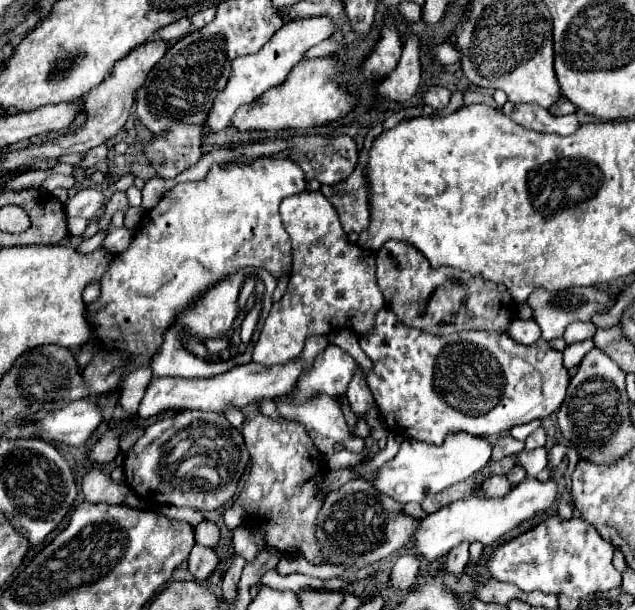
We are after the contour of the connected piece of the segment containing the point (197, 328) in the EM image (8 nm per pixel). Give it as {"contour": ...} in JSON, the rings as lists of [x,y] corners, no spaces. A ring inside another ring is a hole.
{"contour":[[[243,268],[243,272],[235,272],[235,276],[227,276],[227,280],[221,280],[207,292],[191,312],[183,312],[179,320],[173,324],[173,328],[167,330],[163,348],[155,354],[155,360],[151,362],[153,376],[155,378],[211,378],[217,374],[223,374],[235,366],[249,364],[251,354],[253,354],[253,344],[259,340],[263,322],[271,310],[271,296],[275,290],[275,280],[271,280],[269,272],[263,272],[261,268]],[[239,296],[255,296],[251,302],[255,302],[255,318],[257,324],[253,328],[253,334],[249,340],[243,340],[241,336],[241,324],[247,316],[247,310],[241,308]],[[225,336],[225,346],[205,346],[207,340],[211,338],[223,338]]]}

